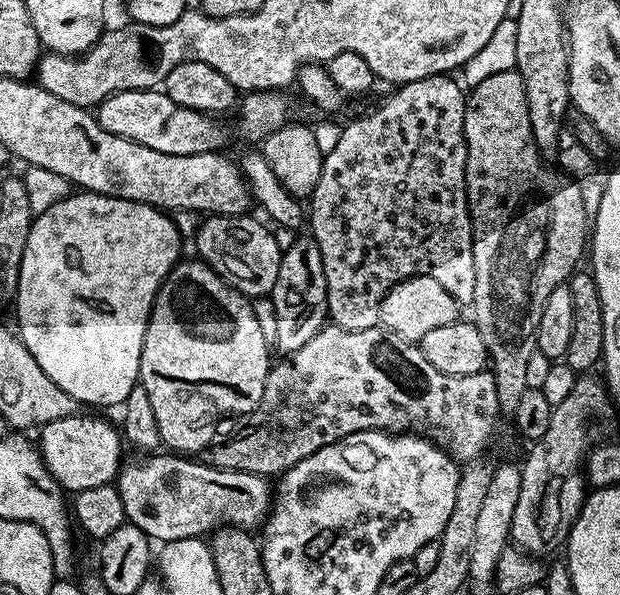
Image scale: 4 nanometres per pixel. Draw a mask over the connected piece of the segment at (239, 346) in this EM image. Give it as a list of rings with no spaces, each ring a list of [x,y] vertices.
[[[179,260],[154,297],[138,369],[138,380],[144,392],[148,392],[163,447],[179,456],[201,455],[215,441],[216,435],[210,425],[217,418],[225,414],[253,414],[260,404],[260,396],[264,396],[264,384],[270,375],[270,354],[272,350],[264,340],[264,332],[260,332],[253,301],[229,286],[205,262]]]

